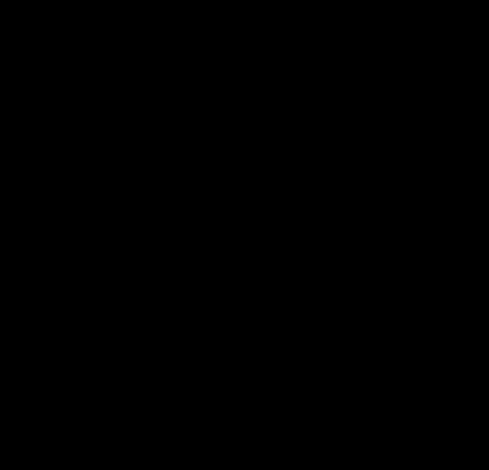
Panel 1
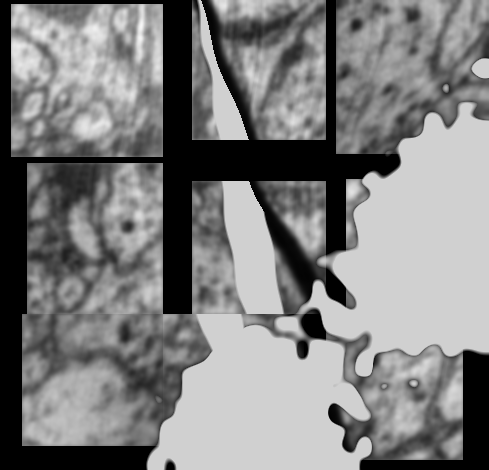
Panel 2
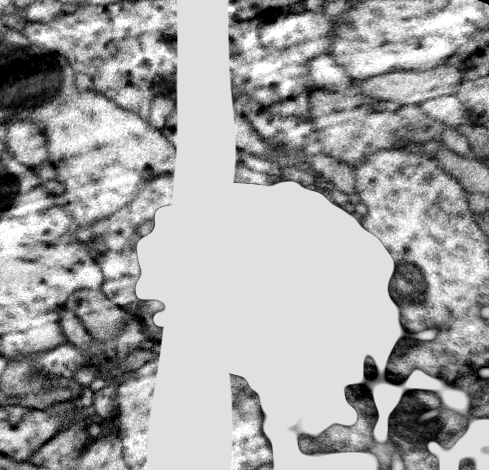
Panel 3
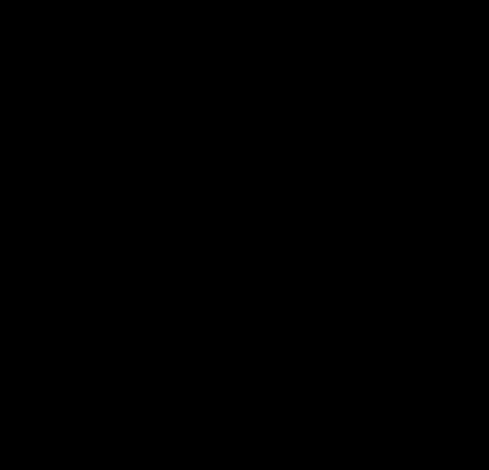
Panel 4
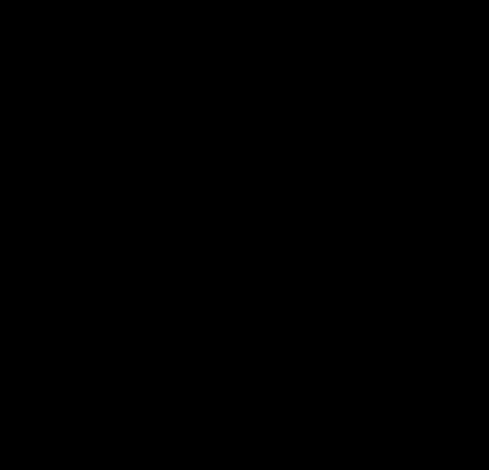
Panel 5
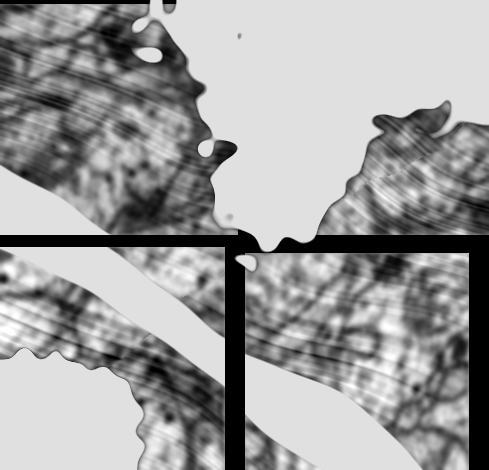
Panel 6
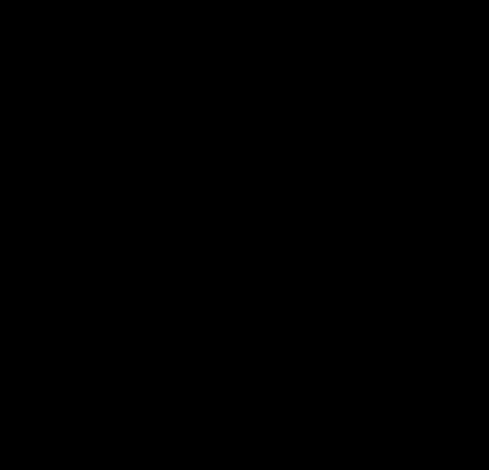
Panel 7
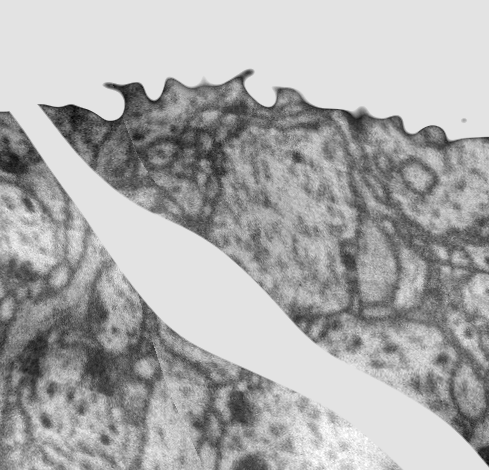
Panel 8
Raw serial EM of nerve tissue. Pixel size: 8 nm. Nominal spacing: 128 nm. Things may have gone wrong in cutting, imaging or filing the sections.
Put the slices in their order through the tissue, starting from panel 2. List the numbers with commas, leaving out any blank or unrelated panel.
2, 6, 8, 3

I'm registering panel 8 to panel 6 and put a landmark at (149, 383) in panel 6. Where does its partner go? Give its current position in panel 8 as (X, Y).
(340, 335)

